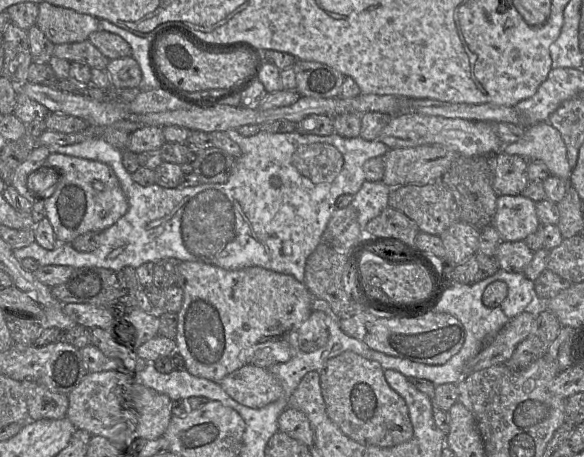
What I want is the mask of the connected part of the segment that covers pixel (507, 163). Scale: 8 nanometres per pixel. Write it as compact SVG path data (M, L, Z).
M502 151L492 153L497 153L493 178L493 189L496 194L498 196L520 195L529 183L528 160Z

